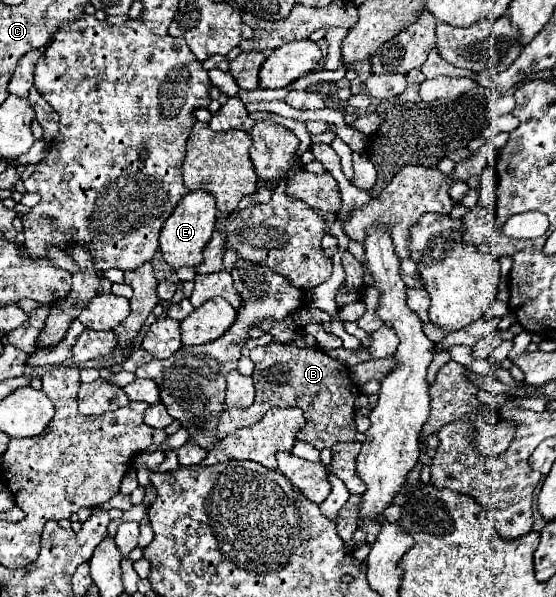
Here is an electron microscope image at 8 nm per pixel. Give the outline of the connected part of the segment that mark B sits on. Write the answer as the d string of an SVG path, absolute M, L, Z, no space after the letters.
M271 342L265 346L255 346L251 350L251 360L255 362L253 382L255 382L255 402L245 410L229 410L229 416L221 412L217 424L217 440L227 434L247 428L259 422L269 406L297 406L305 414L305 428L299 434L299 440L313 444L317 450L331 448L339 442L353 442L355 428L355 398L361 394L349 378L349 368L329 354L317 348L299 348L295 344Z

